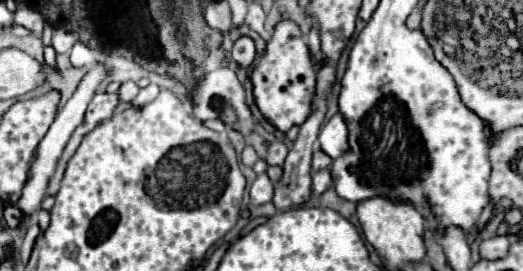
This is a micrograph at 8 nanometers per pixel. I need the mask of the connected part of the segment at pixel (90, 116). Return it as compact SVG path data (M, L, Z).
M95 93L95 95L93 95L93 99L91 99L91 103L89 103L89 107L87 107L87 111L85 111L83 123L73 131L69 143L67 143L65 149L63 149L63 155L61 155L61 159L59 159L59 163L57 163L57 169L55 169L55 173L53 173L51 181L49 181L49 195L55 195L55 193L59 191L59 185L61 185L61 179L63 179L63 171L65 171L65 167L67 167L67 161L69 161L71 155L75 153L75 149L79 147L81 139L83 139L91 129L95 129L99 123L111 119L113 113L115 113L115 109L119 107L119 103L121 103L121 99L119 99L117 93Z

